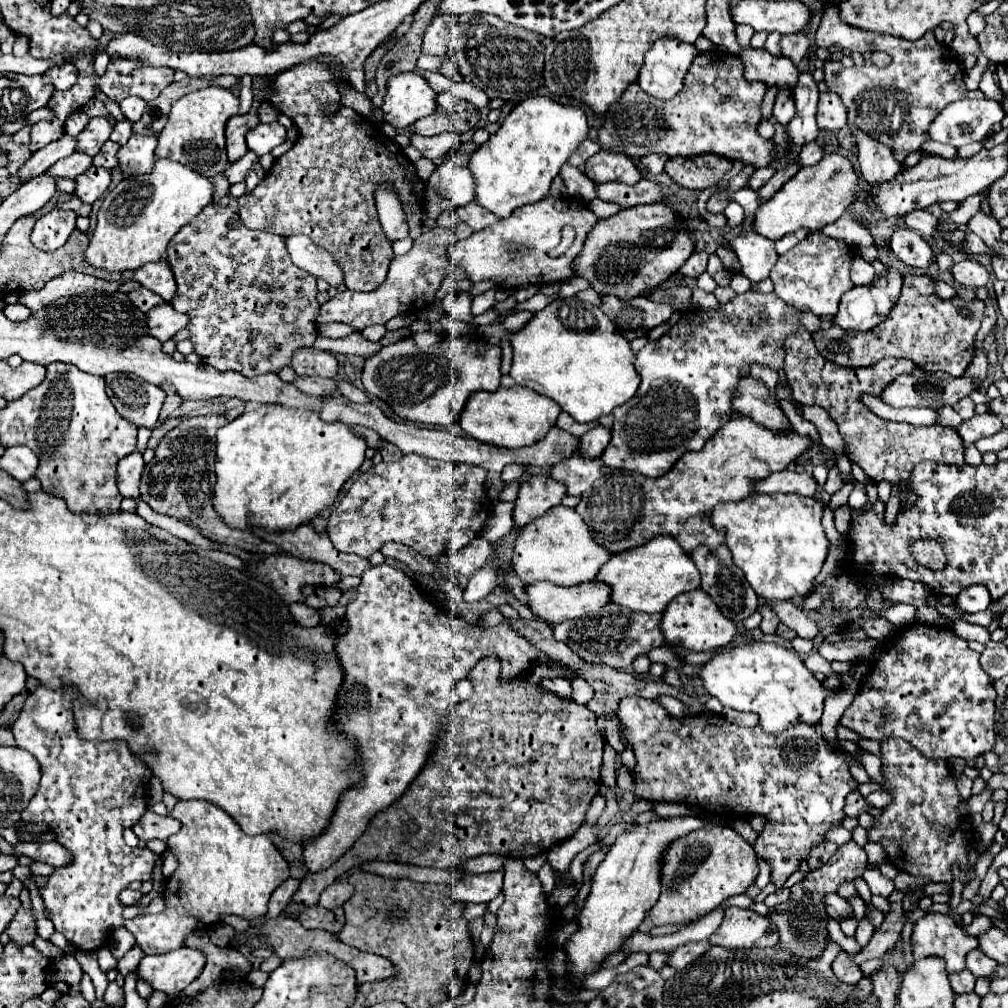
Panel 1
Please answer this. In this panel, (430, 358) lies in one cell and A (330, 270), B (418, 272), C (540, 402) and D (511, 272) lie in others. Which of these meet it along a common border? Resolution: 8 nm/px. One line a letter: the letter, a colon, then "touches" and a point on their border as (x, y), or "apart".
A: apart
B: apart
C: touches (471, 395)
D: apart

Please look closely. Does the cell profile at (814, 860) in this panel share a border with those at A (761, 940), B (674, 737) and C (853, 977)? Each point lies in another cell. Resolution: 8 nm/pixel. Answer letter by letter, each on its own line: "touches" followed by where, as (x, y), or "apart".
A: apart
B: touches (809, 852)
C: apart

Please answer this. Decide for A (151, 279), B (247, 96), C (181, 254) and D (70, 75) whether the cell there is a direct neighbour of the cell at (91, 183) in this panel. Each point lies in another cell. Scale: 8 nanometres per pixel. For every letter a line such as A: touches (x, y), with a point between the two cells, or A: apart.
A: apart
B: apart
C: apart
D: apart

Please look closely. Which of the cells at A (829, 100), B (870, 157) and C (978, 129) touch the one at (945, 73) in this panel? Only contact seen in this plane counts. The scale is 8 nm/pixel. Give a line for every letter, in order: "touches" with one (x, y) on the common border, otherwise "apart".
A: touches (843, 103)
B: touches (878, 140)
C: touches (940, 112)

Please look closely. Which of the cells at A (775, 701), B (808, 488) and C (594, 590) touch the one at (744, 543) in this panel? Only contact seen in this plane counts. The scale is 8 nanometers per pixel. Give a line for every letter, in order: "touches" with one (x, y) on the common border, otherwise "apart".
A: apart
B: touches (784, 492)
C: apart

